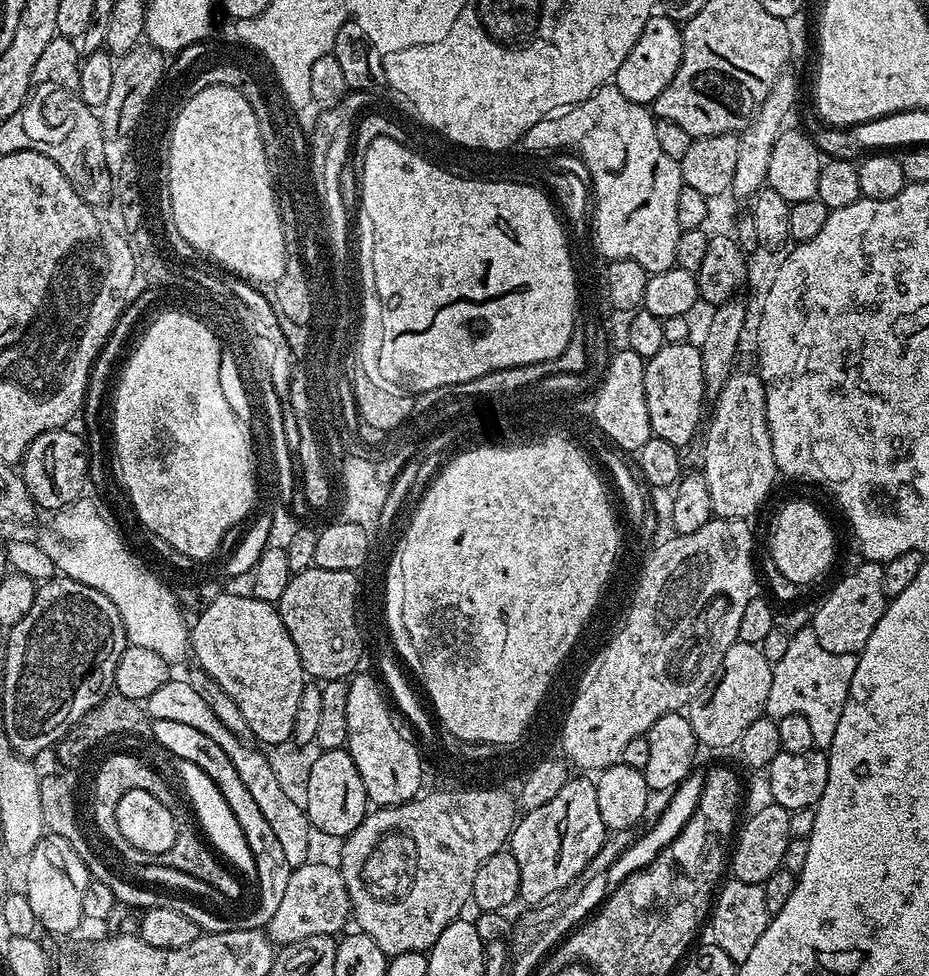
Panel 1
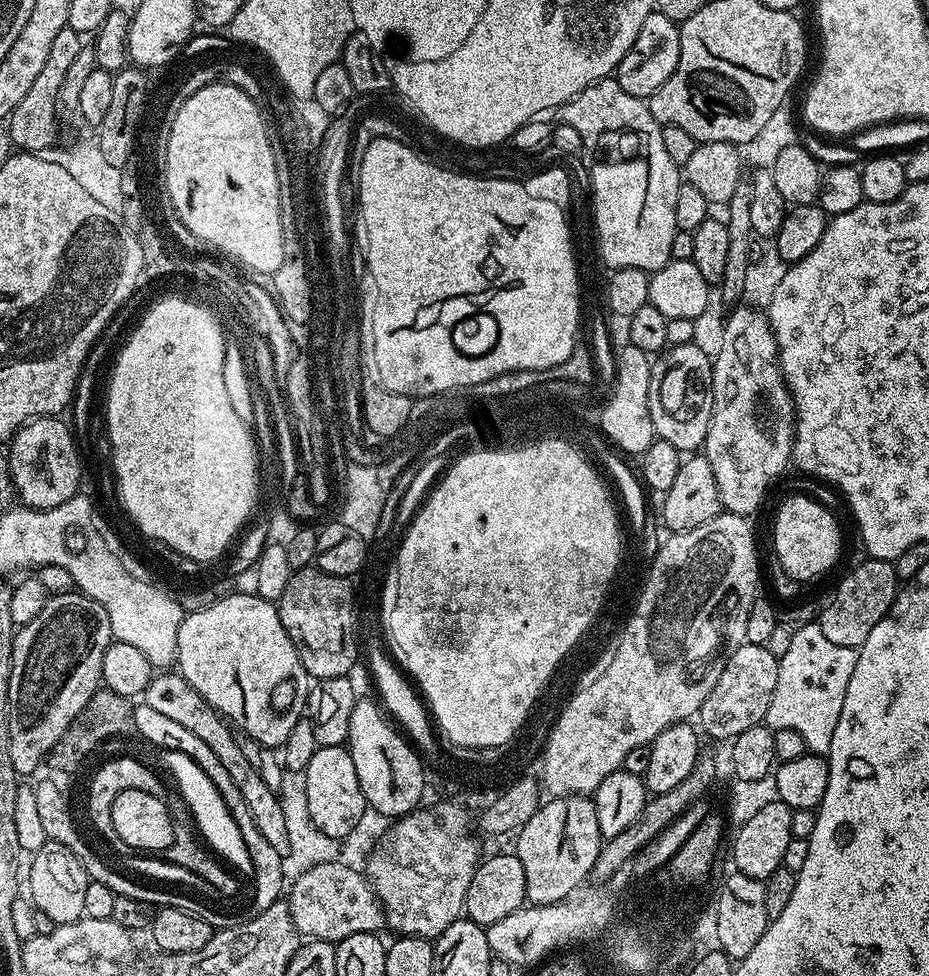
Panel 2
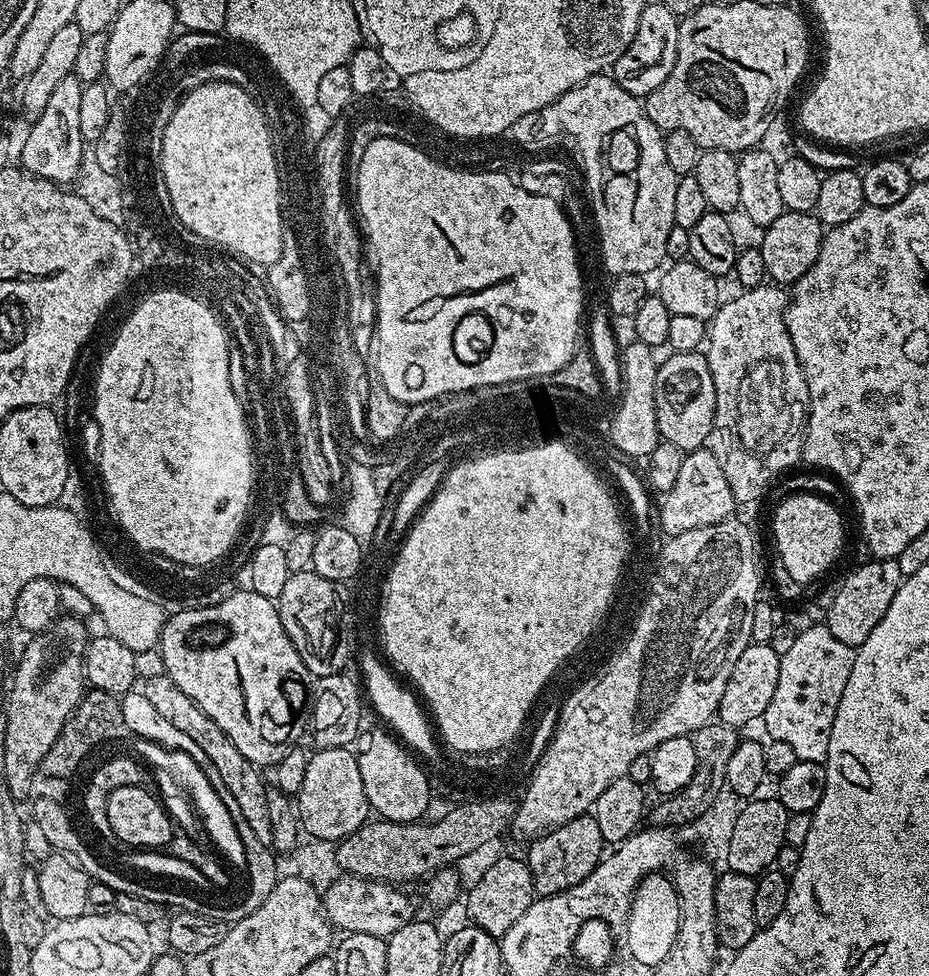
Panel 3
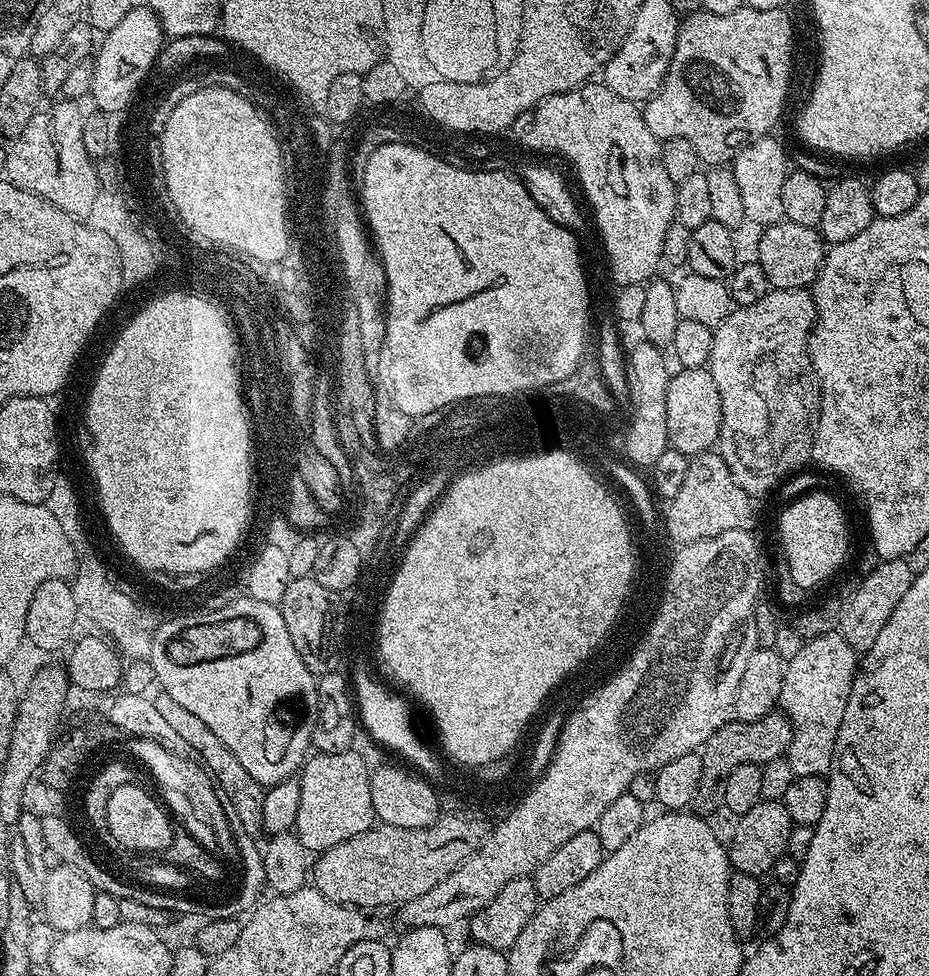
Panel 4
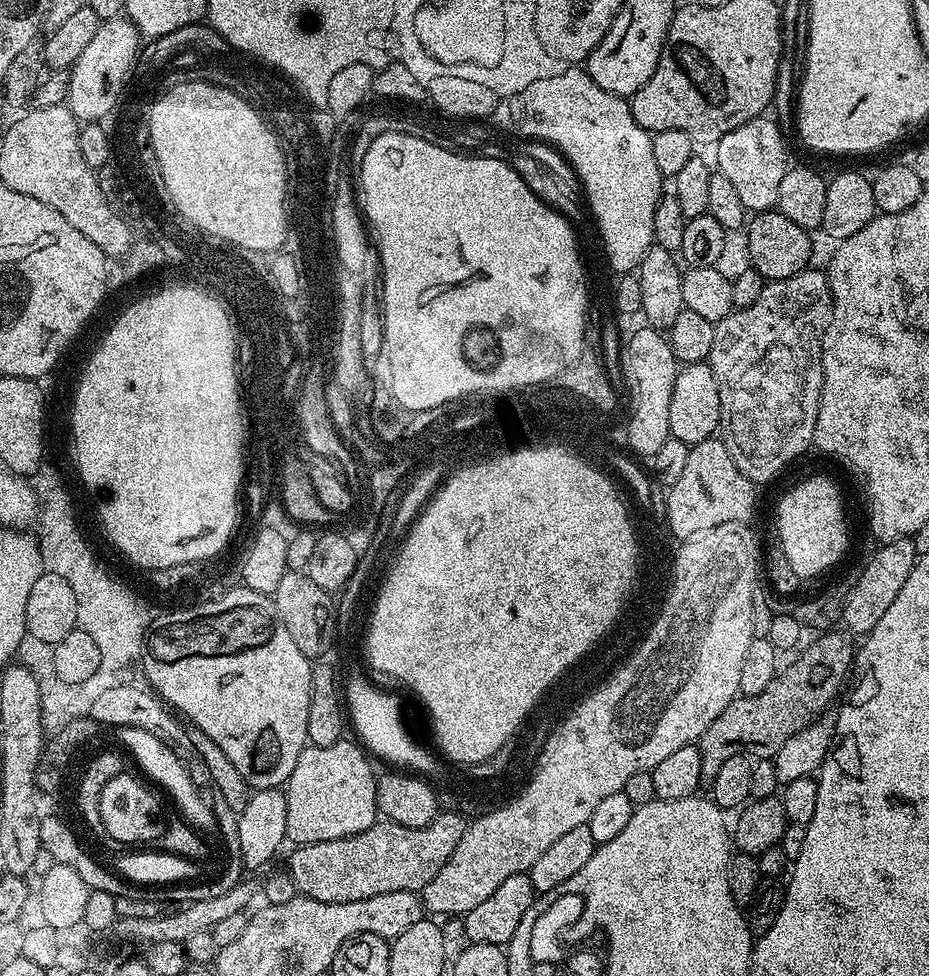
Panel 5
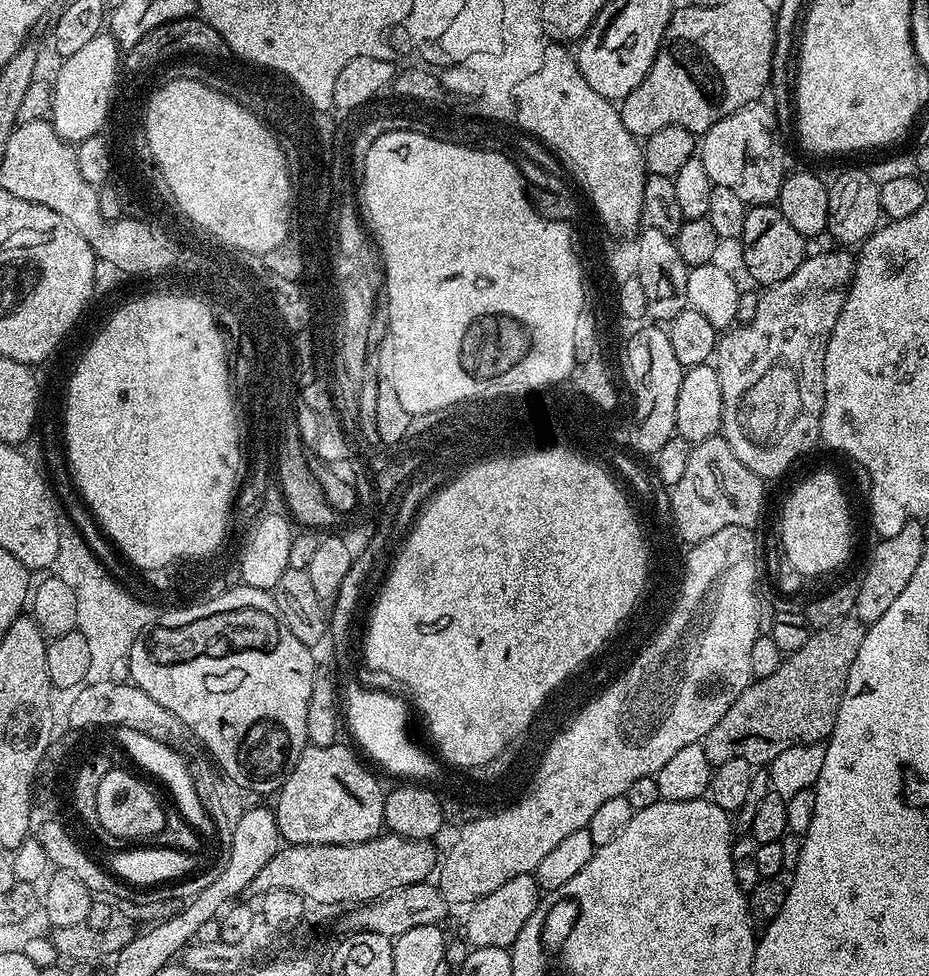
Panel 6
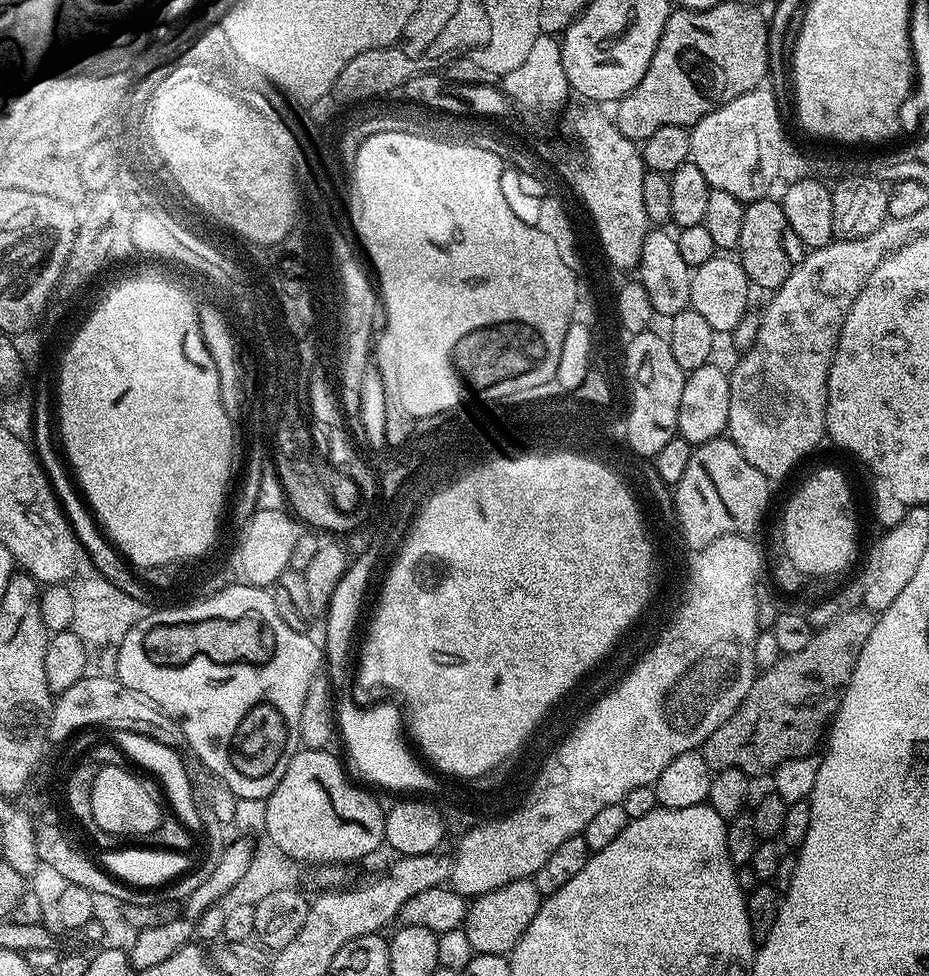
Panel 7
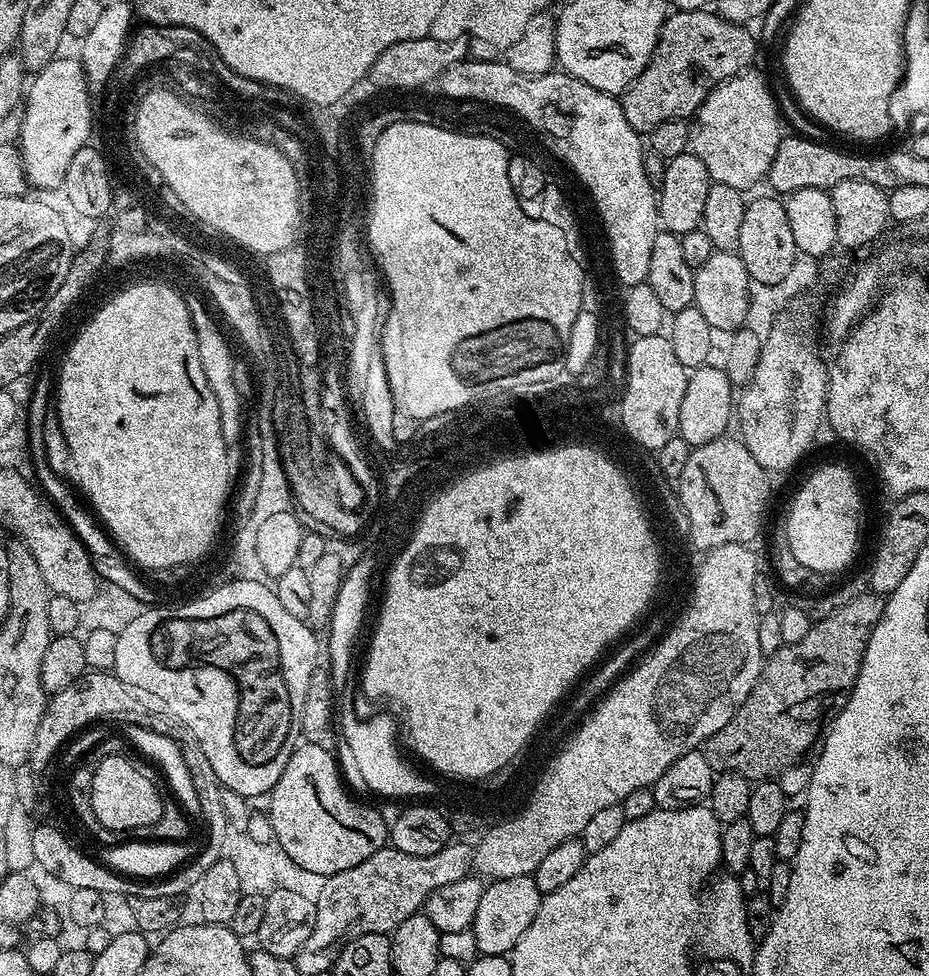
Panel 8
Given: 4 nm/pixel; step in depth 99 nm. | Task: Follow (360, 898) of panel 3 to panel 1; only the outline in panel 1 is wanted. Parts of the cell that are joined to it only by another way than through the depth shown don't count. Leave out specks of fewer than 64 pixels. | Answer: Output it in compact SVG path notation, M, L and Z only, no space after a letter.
M306 863L293 867L286 894L282 902L278 902L274 918L268 920L266 931L276 946L302 942L302 938L336 936L345 931L344 923L349 923L351 914L352 903L339 868Z

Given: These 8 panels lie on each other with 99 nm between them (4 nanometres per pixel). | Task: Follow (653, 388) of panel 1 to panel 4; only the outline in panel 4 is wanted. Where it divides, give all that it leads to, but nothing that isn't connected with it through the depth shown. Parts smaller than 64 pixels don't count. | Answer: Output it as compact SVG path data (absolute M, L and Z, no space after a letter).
M681 367L668 377L666 386L666 430L669 445L687 456L697 456L699 452L707 452L720 439L720 419L722 418L722 402L718 394L718 386L708 373L707 367Z

